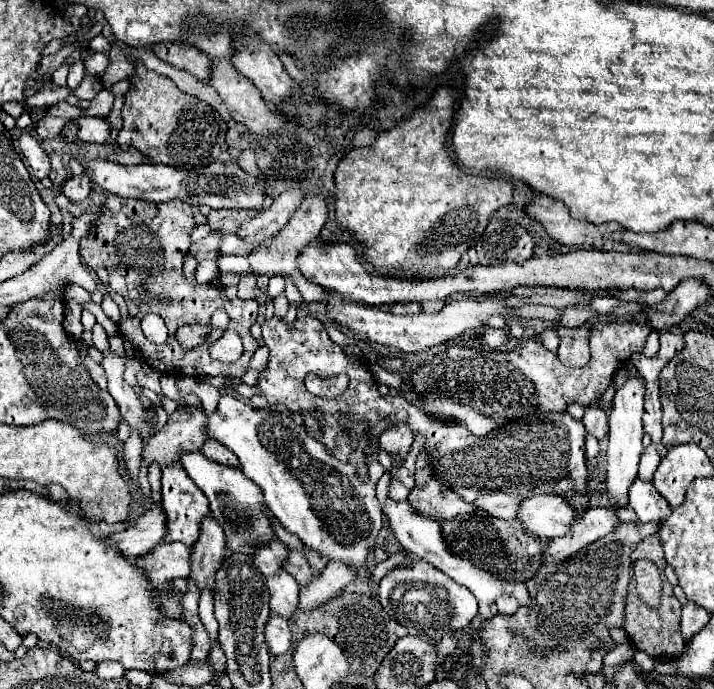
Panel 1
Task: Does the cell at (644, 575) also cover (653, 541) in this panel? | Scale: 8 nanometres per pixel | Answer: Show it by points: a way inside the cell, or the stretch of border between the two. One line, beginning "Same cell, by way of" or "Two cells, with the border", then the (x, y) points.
Two cells, with the border (634, 562), (638, 561), (639, 559), (648, 559), (649, 561), (652, 561), (653, 564), (656, 565), (656, 567), (658, 567), (660, 573), (663, 575)

